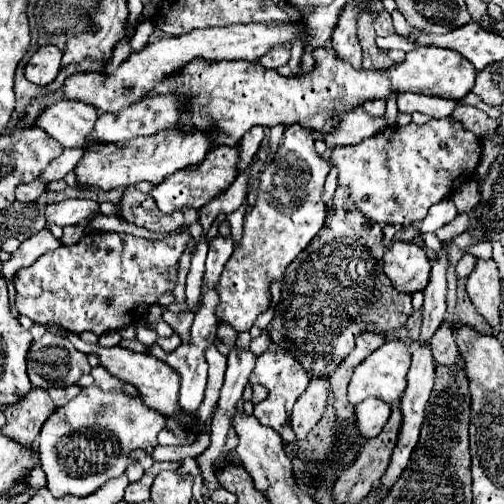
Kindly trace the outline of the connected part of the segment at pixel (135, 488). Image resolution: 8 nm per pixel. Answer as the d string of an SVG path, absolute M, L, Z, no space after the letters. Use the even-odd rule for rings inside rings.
M166 461L166 463L154 463L150 469L146 469L144 477L136 483L130 483L126 487L126 495L124 495L124 501L128 503L142 503L142 501L148 501L150 499L150 487L156 479L156 475L162 471L162 469L178 469L180 467L180 461Z

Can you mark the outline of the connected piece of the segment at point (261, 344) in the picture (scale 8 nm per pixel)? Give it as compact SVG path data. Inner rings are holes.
M262 333L258 339L254 339L254 341L252 341L250 351L252 351L252 355L254 355L254 357L258 357L258 355L262 355L262 351L266 351L268 347L270 347L270 339L268 339L268 335L266 335L266 333Z

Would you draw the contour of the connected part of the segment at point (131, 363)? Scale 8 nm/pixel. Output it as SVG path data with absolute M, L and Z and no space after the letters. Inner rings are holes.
M100 347L94 355L98 355L98 361L100 365L112 373L116 379L120 379L122 383L128 383L132 387L136 387L136 391L140 393L140 399L150 407L150 409L156 409L160 411L162 415L170 415L174 417L182 427L190 427L194 425L194 415L184 415L180 411L180 405L178 405L178 389L180 389L180 377L176 371L172 371L164 361L158 361L156 357L148 355L146 353L134 353L134 351L128 351L128 349L122 349L122 347Z

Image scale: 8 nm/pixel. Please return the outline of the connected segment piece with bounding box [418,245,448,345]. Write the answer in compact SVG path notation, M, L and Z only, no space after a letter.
M448 245L442 247L440 259L432 267L430 283L428 283L426 291L424 291L422 329L420 329L420 337L418 337L420 345L430 343L434 331L446 319L446 255L448 255Z

